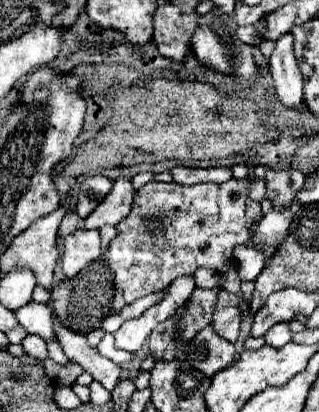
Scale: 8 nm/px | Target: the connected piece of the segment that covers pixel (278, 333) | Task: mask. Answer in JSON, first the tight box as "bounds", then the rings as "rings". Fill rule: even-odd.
{"bounds":[264,323,292,349],"rings":[[[280,323],[280,325],[274,325],[264,335],[264,339],[266,339],[266,345],[270,345],[274,349],[280,349],[280,347],[284,347],[292,339],[292,331],[288,329],[288,323]]]}

